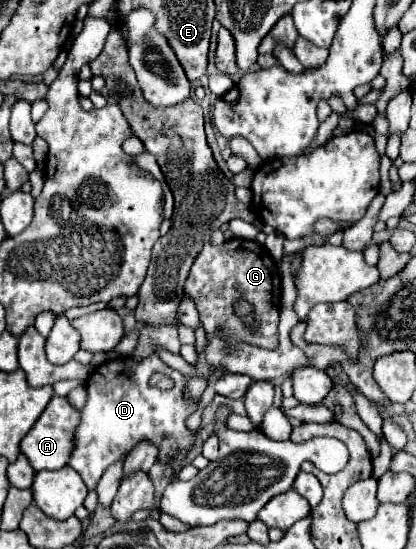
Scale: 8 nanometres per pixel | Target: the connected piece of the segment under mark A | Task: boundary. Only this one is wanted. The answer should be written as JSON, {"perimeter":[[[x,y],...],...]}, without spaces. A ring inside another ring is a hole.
{"perimeter":[[[54,396],[42,416],[36,420],[32,430],[24,436],[20,442],[20,452],[28,458],[30,466],[34,470],[58,470],[68,462],[68,454],[72,450],[72,438],[74,438],[74,428],[80,422],[80,414],[72,410],[66,398]]]}

